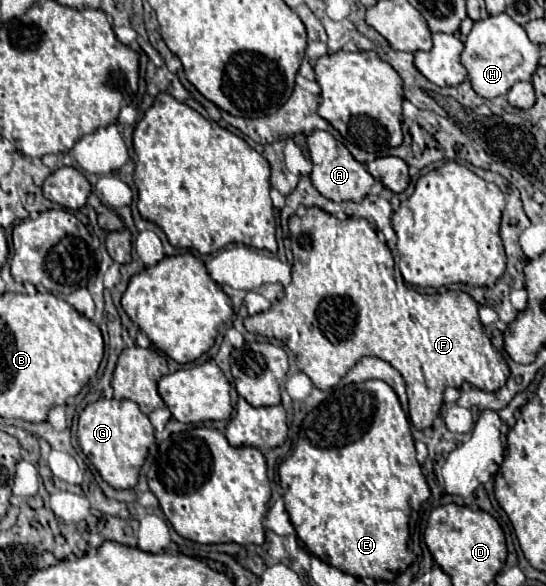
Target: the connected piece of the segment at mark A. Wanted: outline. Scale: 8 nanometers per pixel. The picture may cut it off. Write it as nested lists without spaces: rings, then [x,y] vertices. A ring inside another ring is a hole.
[[[326,131],[310,133],[310,137],[306,137],[306,147],[310,153],[310,161],[312,161],[312,173],[310,173],[312,185],[324,197],[328,197],[332,201],[362,201],[370,193],[370,187],[376,183],[376,179],[330,133],[326,133]]]

